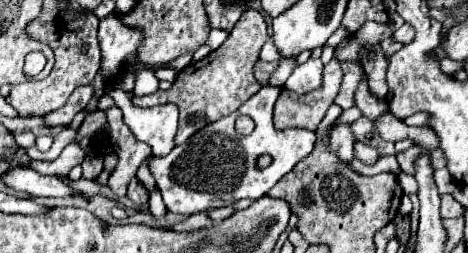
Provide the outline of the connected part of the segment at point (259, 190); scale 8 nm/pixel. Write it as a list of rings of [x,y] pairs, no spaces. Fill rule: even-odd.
[[[261,87],[261,91],[247,99],[235,113],[199,129],[185,143],[177,145],[167,157],[155,157],[155,161],[151,161],[151,173],[163,195],[167,211],[195,215],[215,207],[233,207],[239,199],[261,199],[283,175],[287,175],[313,151],[317,139],[313,131],[273,129],[271,109],[275,99],[279,97],[279,91],[279,87]],[[237,115],[247,115],[255,121],[251,135],[239,135],[235,131]],[[265,153],[271,153],[273,163],[271,167],[261,169],[257,167],[257,159]]]

